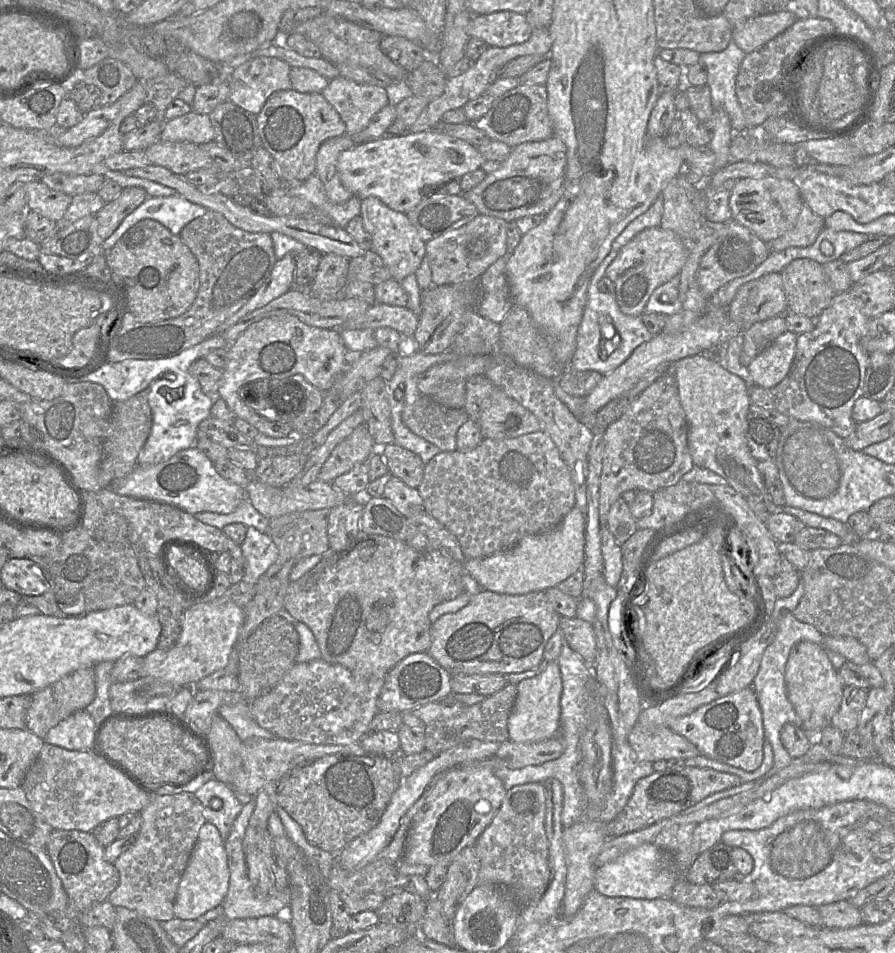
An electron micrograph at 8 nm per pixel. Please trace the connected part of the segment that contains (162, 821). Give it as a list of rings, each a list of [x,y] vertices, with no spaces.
[[[190,792],[165,794],[164,796],[147,794],[152,795],[152,799],[149,805],[139,813],[142,825],[136,841],[113,863],[119,873],[118,886],[110,893],[107,901],[97,903],[87,910],[77,913],[77,922],[83,928],[98,926],[111,931],[116,918],[115,907],[124,907],[136,911],[159,922],[174,918],[173,906],[181,875],[188,863],[200,828],[206,822],[203,817],[203,807],[195,794]]]

